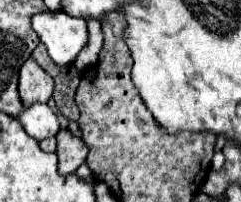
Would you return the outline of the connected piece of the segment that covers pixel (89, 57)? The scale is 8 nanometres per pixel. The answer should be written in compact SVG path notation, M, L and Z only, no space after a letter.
M94 18L86 19L88 25L88 43L87 45L80 51L79 55L74 62L77 70L82 73L87 69L87 67L91 67L97 62L98 54L103 45L103 34L101 31L101 24L99 20Z

